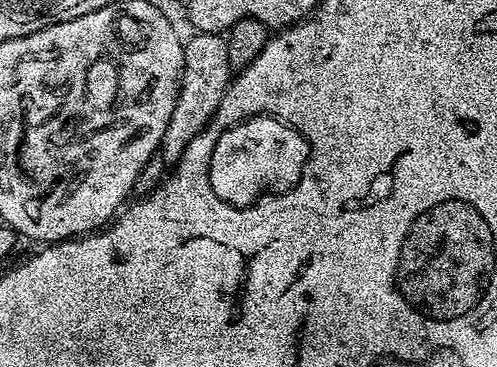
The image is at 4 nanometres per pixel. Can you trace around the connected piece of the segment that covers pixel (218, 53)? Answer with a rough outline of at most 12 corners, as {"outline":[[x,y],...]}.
{"outline":[[223,35],[184,44],[180,93],[159,155],[182,158],[234,75]]}

